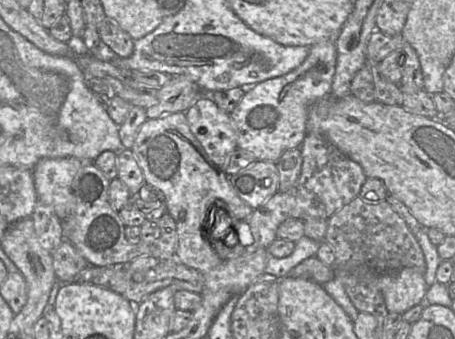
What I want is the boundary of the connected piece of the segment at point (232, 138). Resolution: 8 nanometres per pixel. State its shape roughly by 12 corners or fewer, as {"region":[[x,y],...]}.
{"region":[[210,96],[185,112],[190,130],[224,171],[237,147],[230,114]]}

